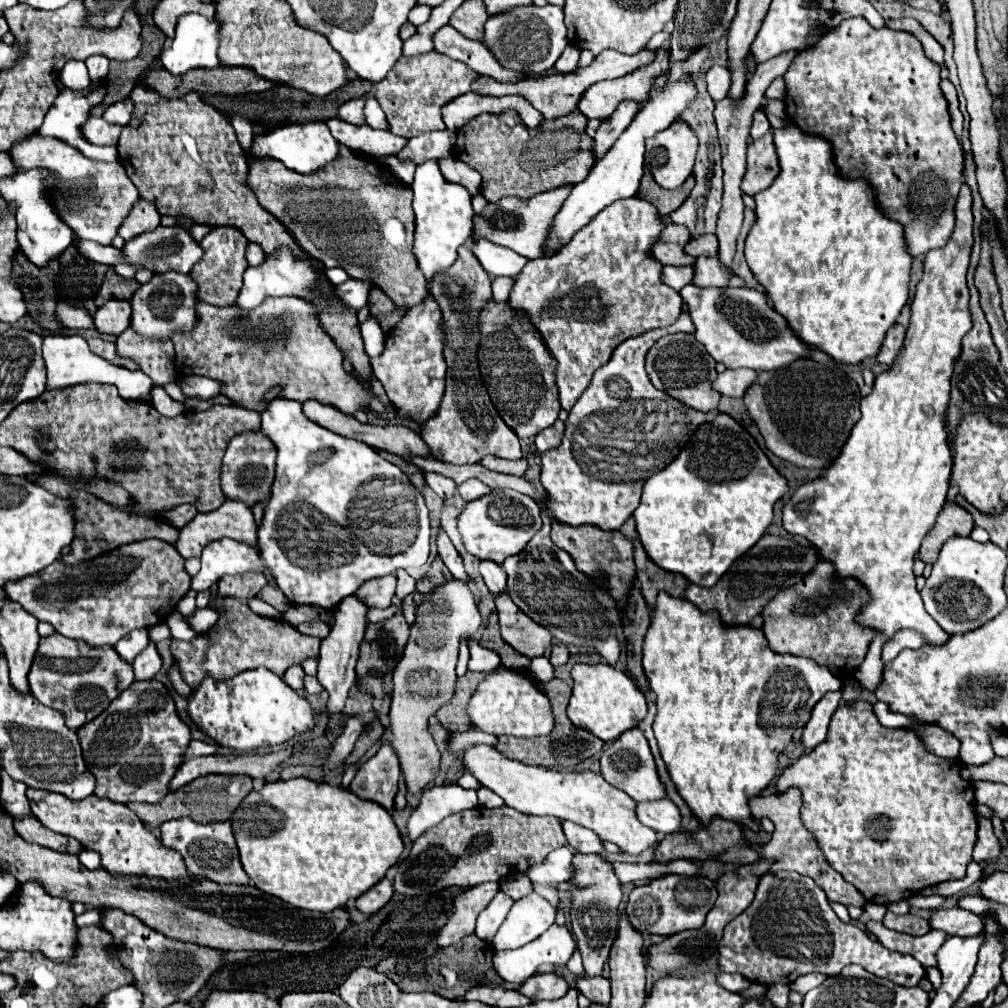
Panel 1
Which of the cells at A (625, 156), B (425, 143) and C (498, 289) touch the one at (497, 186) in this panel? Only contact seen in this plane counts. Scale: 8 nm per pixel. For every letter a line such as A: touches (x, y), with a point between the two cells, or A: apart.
A: touches (587, 174)
B: touches (454, 144)
C: apart

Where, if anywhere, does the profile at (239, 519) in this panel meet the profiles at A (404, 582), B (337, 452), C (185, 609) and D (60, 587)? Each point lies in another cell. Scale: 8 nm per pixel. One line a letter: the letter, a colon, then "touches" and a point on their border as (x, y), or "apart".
A: apart
B: touches (233, 539)
C: apart
D: touches (179, 552)

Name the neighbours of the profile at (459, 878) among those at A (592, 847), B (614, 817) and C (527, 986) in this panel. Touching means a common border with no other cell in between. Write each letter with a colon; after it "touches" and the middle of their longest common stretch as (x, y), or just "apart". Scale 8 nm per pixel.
A: touches (564, 833)
B: touches (533, 814)
C: apart

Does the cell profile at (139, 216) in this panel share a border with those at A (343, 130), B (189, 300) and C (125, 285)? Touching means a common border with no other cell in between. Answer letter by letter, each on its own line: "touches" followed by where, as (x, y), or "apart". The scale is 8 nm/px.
A: apart
B: apart
C: apart

